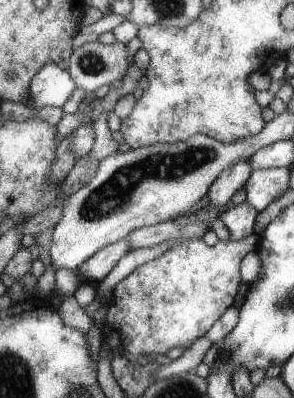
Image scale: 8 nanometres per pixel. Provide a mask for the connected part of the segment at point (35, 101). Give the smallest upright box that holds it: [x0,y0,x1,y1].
[23,61,76,109]

